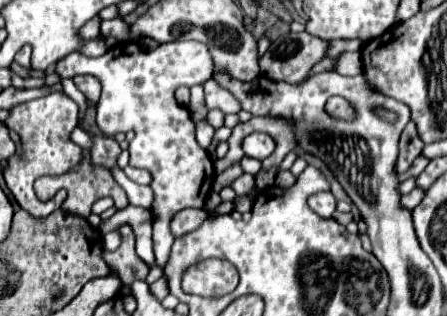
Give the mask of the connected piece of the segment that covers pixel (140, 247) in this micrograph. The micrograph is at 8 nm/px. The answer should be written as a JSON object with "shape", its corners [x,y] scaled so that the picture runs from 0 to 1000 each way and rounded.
{"shape":[[[280,652],[271,665],[262,665],[257,677],[242,696],[228,699],[219,715],[228,744],[260,728],[268,703],[289,703],[302,728],[306,747],[306,804],[311,816],[329,835],[342,842],[347,835],[347,810],[342,810],[342,772],[338,772],[338,696],[333,696],[333,665],[311,658],[311,652]]]}

